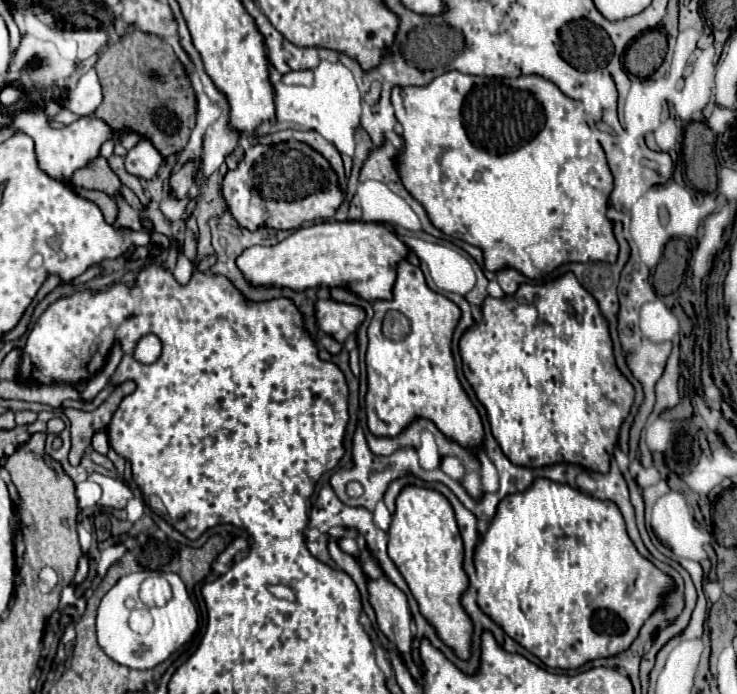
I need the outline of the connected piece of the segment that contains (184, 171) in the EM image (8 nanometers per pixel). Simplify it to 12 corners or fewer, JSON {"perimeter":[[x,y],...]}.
{"perimeter":[[190,160],[170,178],[172,192],[178,198],[186,196],[196,164]]}

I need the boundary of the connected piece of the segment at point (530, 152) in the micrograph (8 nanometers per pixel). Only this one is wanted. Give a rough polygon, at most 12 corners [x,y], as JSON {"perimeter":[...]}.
{"perimeter":[[542,76],[396,86],[394,166],[490,272],[614,262],[612,174]]}

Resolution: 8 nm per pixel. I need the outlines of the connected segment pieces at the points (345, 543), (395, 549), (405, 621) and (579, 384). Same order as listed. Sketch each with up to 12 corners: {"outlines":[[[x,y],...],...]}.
{"outlines":[[[342,538],[340,548],[362,562],[362,552],[352,538]],[[402,488],[388,556],[468,658],[462,538],[446,496]],[[384,574],[368,578],[382,634],[400,652],[412,650],[406,594]],[[572,272],[488,296],[464,376],[512,464],[608,472],[634,388]]]}

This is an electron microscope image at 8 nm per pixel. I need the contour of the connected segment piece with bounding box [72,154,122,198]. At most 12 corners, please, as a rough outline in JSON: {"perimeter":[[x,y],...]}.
{"perimeter":[[102,154],[94,164],[78,168],[72,184],[120,196],[120,180]]}

